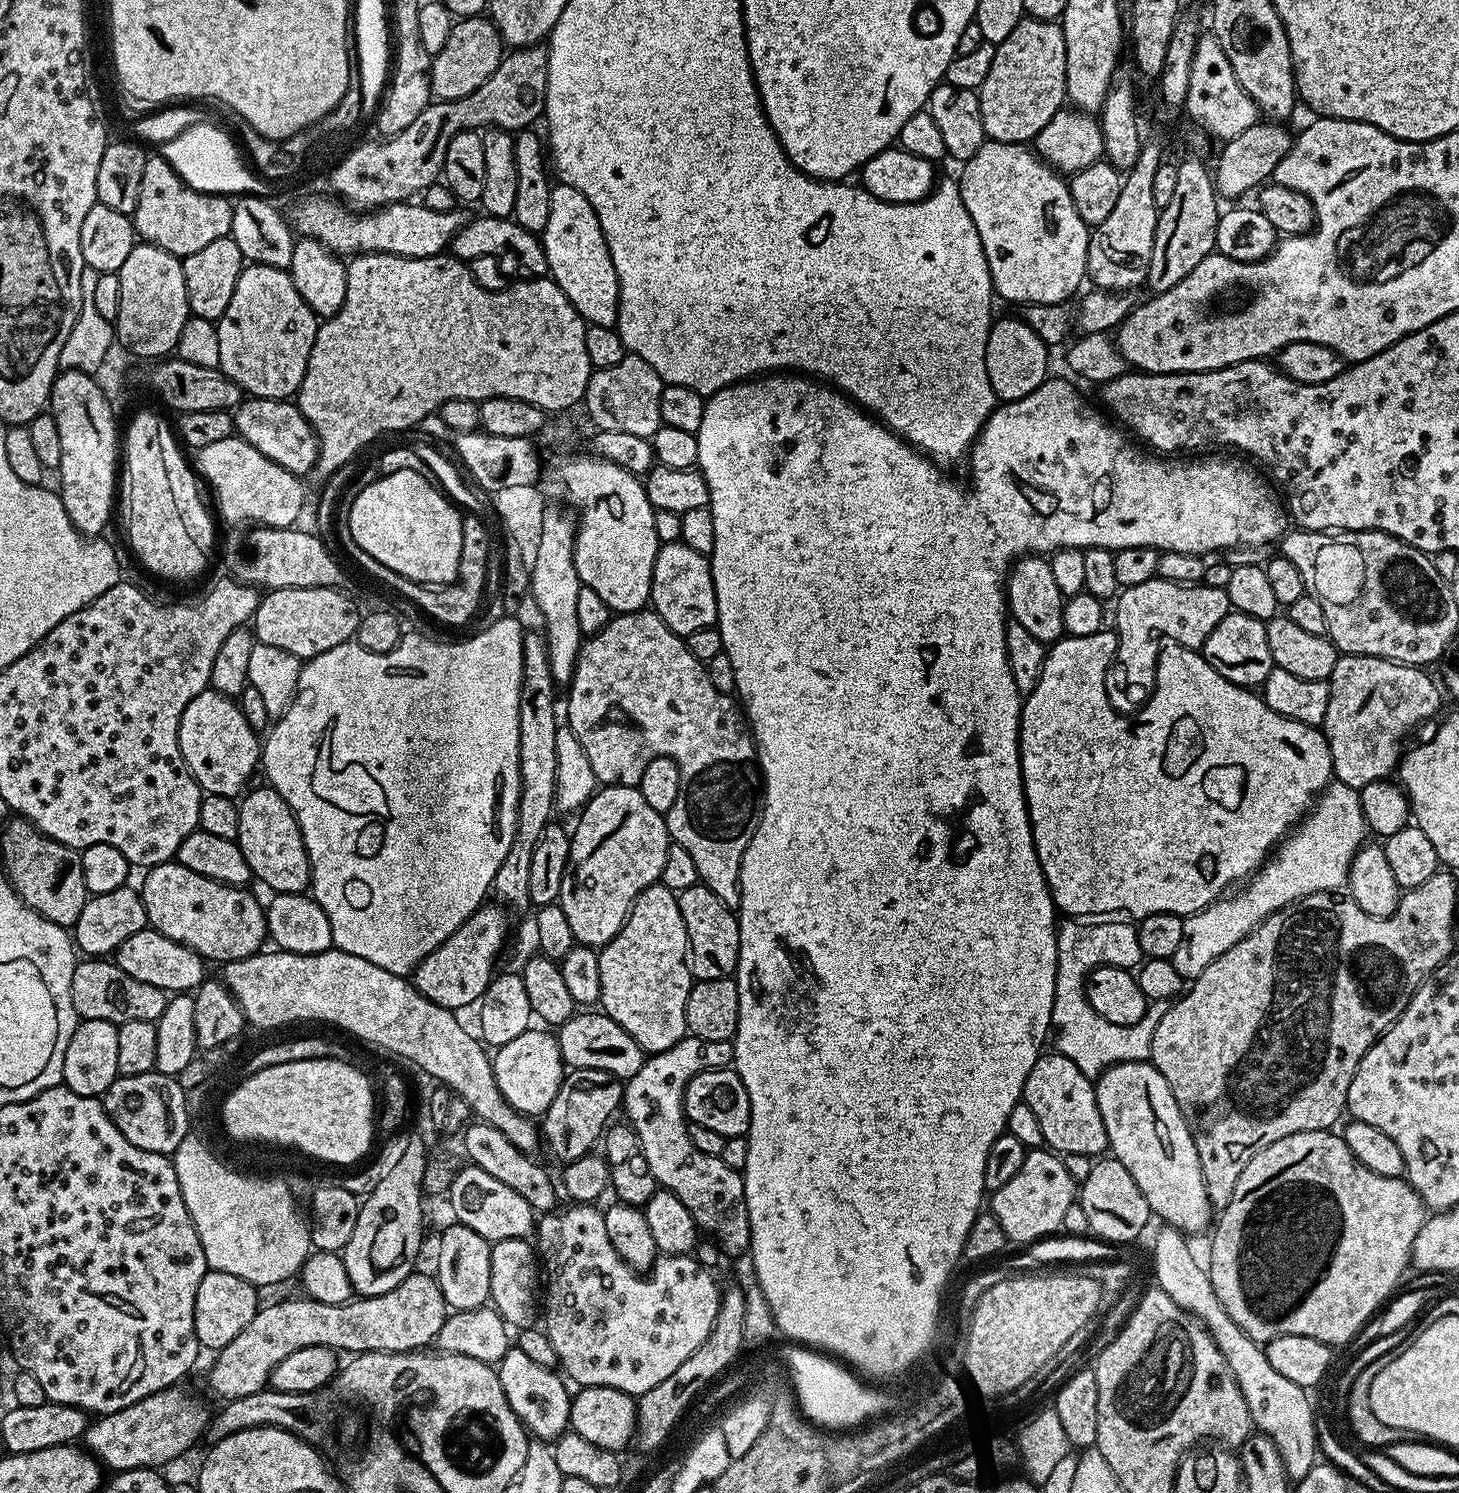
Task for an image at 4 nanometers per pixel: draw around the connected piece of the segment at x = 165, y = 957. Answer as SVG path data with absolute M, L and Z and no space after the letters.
M151 926L138 930L138 934L130 934L130 938L126 938L126 942L116 948L114 962L126 970L130 978L138 978L138 982L150 982L150 986L163 988L168 994L191 993L199 989L206 979L206 961L203 956L198 955L193 948L166 938L166 934Z

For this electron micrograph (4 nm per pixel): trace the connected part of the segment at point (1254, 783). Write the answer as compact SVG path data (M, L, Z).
M1101 630L1094 634L1086 634L1086 638L1078 638L1077 636L1065 635L1056 641L1047 649L1044 657L1044 665L1042 666L1042 674L1038 678L1038 686L1034 686L1032 692L1027 693L1023 697L1022 707L1020 709L1020 771L1024 774L1024 797L1028 803L1028 820L1032 823L1032 841L1036 847L1036 853L1040 859L1040 865L1044 871L1044 877L1048 883L1048 889L1052 892L1052 903L1065 917L1068 918L1104 918L1109 914L1123 914L1128 918L1143 918L1150 914L1158 914L1159 912L1169 912L1170 914L1178 914L1185 918L1201 912L1204 908L1208 908L1211 904L1215 904L1229 891L1235 880L1244 882L1253 874L1260 871L1264 866L1265 860L1269 854L1283 841L1284 837L1291 833L1292 829L1304 819L1306 813L1315 805L1318 794L1323 792L1329 784L1333 783L1332 774L1332 758L1330 756L1330 746L1326 742L1323 731L1320 728L1311 728L1302 722L1294 722L1290 718L1286 718L1282 714L1278 714L1274 710L1270 710L1270 706L1266 706L1266 702L1259 695L1256 696L1255 691L1249 690L1247 687L1230 682L1226 678L1222 678L1222 674L1218 674L1218 670L1214 670L1214 666L1210 666L1203 654L1195 648L1187 648L1181 644L1169 643L1166 651L1161 659L1156 661L1156 671L1154 673L1154 684L1156 680L1156 689L1152 692L1152 697L1148 700L1148 705L1141 707L1138 712L1140 716L1140 732L1132 729L1132 724L1127 715L1121 714L1112 707L1110 699L1110 691L1104 685L1104 679L1108 676L1108 667L1113 667L1114 657L1116 655L1116 634L1112 630Z

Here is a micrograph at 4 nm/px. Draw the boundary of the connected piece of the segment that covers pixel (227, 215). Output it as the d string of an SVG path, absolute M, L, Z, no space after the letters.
M160 154L149 155L146 170L142 170L142 190L138 194L138 206L134 213L137 237L145 244L153 244L181 258L202 250L209 242L229 235L232 230L233 201L227 195L199 192L192 189Z

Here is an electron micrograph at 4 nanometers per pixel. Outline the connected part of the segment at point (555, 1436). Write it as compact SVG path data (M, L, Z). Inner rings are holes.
M512 1346L500 1359L498 1371L502 1382L502 1394L506 1394L506 1402L510 1402L510 1410L514 1410L514 1414L535 1439L555 1442L569 1431L568 1419L573 1393L568 1392L569 1385L556 1368L541 1366L540 1363L534 1362L525 1351Z

